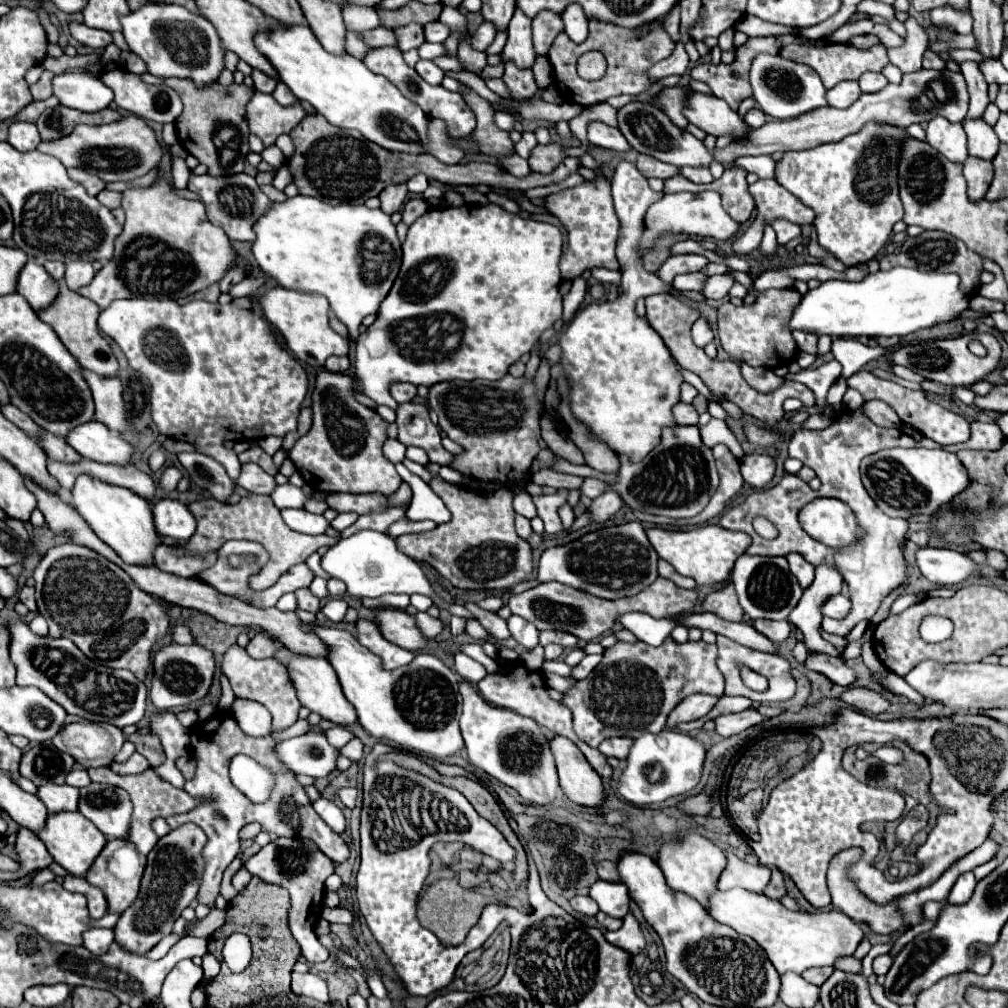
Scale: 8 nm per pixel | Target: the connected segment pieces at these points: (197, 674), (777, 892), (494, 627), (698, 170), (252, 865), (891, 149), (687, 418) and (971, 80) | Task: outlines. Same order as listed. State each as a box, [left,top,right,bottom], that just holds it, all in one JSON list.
[[151,643,215,711],[765,869,785,899],[465,603,511,641],[681,167,713,183],[245,839,335,963],[775,121,909,267],[673,403,699,425],[961,61,989,119]]

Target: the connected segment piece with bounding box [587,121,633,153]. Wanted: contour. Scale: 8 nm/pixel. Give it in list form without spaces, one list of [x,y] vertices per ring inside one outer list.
[[[589,123],[589,135],[587,135],[589,143],[599,145],[603,149],[611,149],[611,151],[631,151],[633,147],[625,141],[623,133],[617,127],[607,127],[605,123]]]

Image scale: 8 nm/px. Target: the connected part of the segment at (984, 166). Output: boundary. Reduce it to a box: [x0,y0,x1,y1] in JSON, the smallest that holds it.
[963,157,993,201]

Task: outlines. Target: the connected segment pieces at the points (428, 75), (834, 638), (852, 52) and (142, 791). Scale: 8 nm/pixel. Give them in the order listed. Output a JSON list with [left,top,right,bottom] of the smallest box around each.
[[415,61,445,85],[820,628,847,657],[779,43,889,89],[89,767,197,853]]

